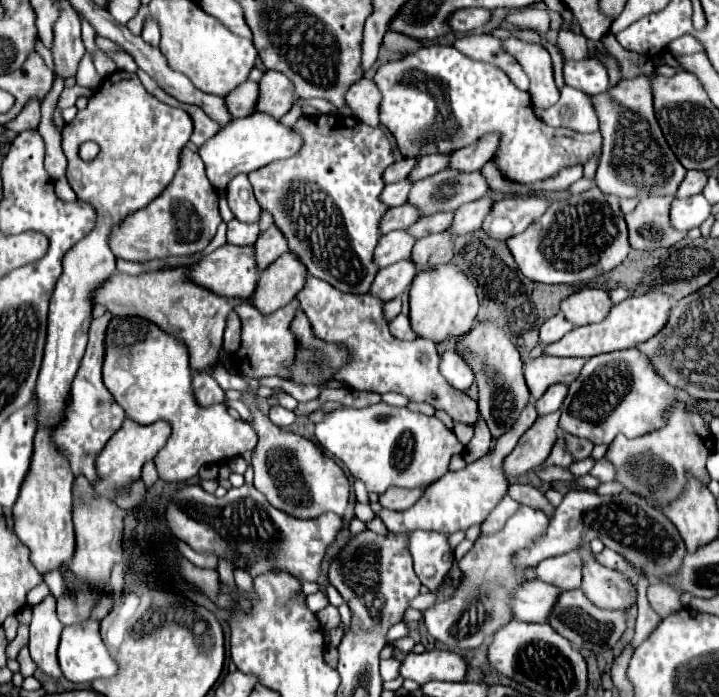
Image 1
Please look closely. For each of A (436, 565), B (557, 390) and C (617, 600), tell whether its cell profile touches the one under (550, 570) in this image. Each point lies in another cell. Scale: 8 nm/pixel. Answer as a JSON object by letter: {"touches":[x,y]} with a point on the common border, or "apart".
{"A":"apart","B":"apart","C":{"touches":[582,567]}}

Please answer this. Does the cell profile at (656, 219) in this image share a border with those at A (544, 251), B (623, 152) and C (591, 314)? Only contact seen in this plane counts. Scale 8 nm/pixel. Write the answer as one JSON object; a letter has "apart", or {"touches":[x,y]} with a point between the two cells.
{"A":{"touches":[627,231]},"B":{"touches":[656,195]},"C":"apart"}

